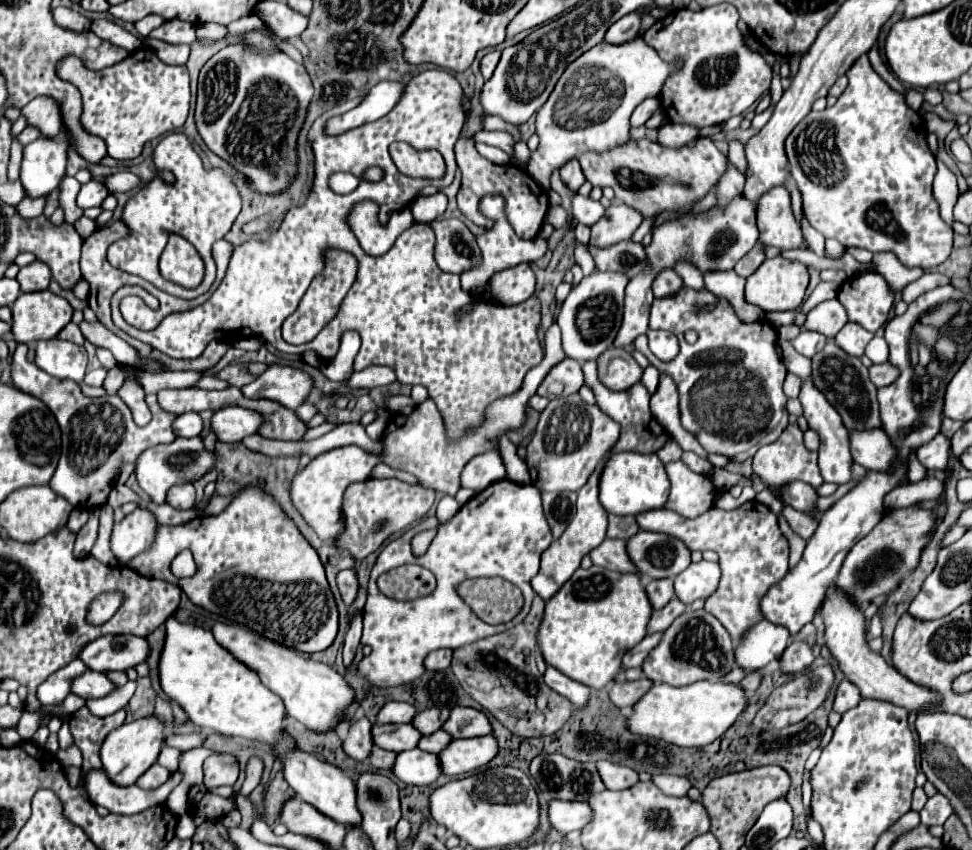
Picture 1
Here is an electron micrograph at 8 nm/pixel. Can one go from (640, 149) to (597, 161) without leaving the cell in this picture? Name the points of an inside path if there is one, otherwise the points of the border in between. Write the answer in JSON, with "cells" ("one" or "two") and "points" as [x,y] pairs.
{"cells":"one","points":[[618,162]]}

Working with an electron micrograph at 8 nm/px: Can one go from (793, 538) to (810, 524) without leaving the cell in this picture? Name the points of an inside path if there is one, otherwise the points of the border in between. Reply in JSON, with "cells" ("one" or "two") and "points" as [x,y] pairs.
{"cells":"two","points":[[782,513],[788,521],[790,528],[807,541]]}

